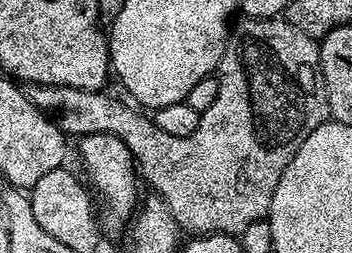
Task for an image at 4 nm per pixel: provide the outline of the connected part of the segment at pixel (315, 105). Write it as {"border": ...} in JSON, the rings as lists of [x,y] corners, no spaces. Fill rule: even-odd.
{"border":[[[285,18],[247,19],[233,24],[222,60],[216,68],[218,92],[216,101],[200,114],[196,133],[188,137],[172,137],[154,124],[149,114],[143,113],[129,102],[121,103],[105,90],[81,91],[68,85],[27,86],[26,95],[53,119],[54,124],[67,137],[81,137],[92,133],[108,133],[120,137],[135,157],[141,178],[150,185],[149,190],[163,199],[179,228],[191,236],[233,235],[241,236],[248,225],[266,219],[272,205],[272,193],[280,185],[288,161],[296,157],[296,149],[321,123],[327,122],[330,106],[326,100],[326,86],[318,56],[318,43],[308,33],[296,29]]]}

